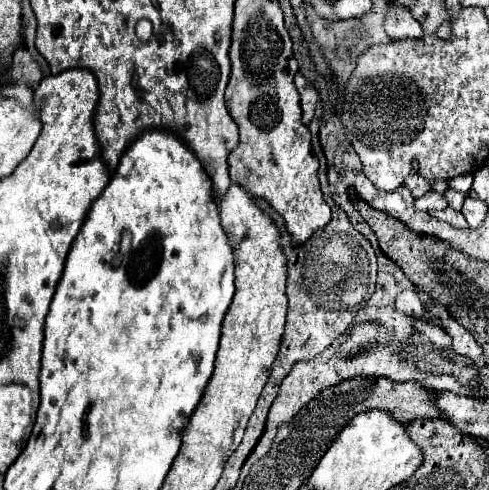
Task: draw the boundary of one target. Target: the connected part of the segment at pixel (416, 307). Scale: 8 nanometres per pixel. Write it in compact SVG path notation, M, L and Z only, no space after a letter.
M405 290L405 292L397 294L397 296L395 296L395 310L403 312L403 314L409 314L409 316L413 316L413 318L417 318L417 320L423 320L423 322L431 322L431 324L435 324L435 326L441 326L441 324L437 322L437 318L425 310L425 306L421 304L417 292Z

